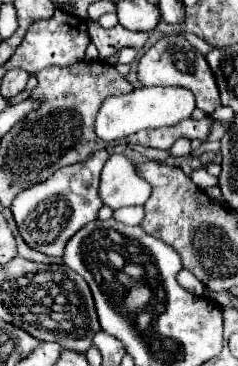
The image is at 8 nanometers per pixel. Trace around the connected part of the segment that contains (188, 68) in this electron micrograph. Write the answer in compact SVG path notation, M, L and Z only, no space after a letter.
M164 34L142 58L138 64L138 80L142 86L182 86L192 90L196 96L196 106L206 114L212 114L220 106L220 90L216 86L214 74L206 58L182 36L182 34Z

